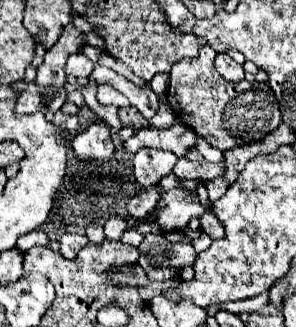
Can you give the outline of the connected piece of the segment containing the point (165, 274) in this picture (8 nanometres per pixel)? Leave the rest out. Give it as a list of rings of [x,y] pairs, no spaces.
[[[147,233],[141,241],[139,265],[145,269],[149,281],[169,281],[181,275],[185,265],[193,265],[197,251],[191,243],[171,243],[165,235]]]

